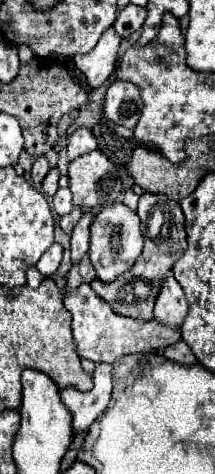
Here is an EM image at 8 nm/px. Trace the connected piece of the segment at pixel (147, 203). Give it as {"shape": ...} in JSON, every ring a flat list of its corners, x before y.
{"shape":[[143,194,139,198,139,210,137,210,143,226,145,236,145,248,139,260,135,262,135,268,131,272,119,276,115,282,105,284,101,280,93,280,91,288,93,292,103,298,107,304,111,304,113,312,121,316,129,316,135,320,151,320,153,318,153,306,155,298,159,296,167,272,173,268,173,264,183,256,187,248,187,234,185,234,185,216,179,206,179,202,169,200,165,194]]}

